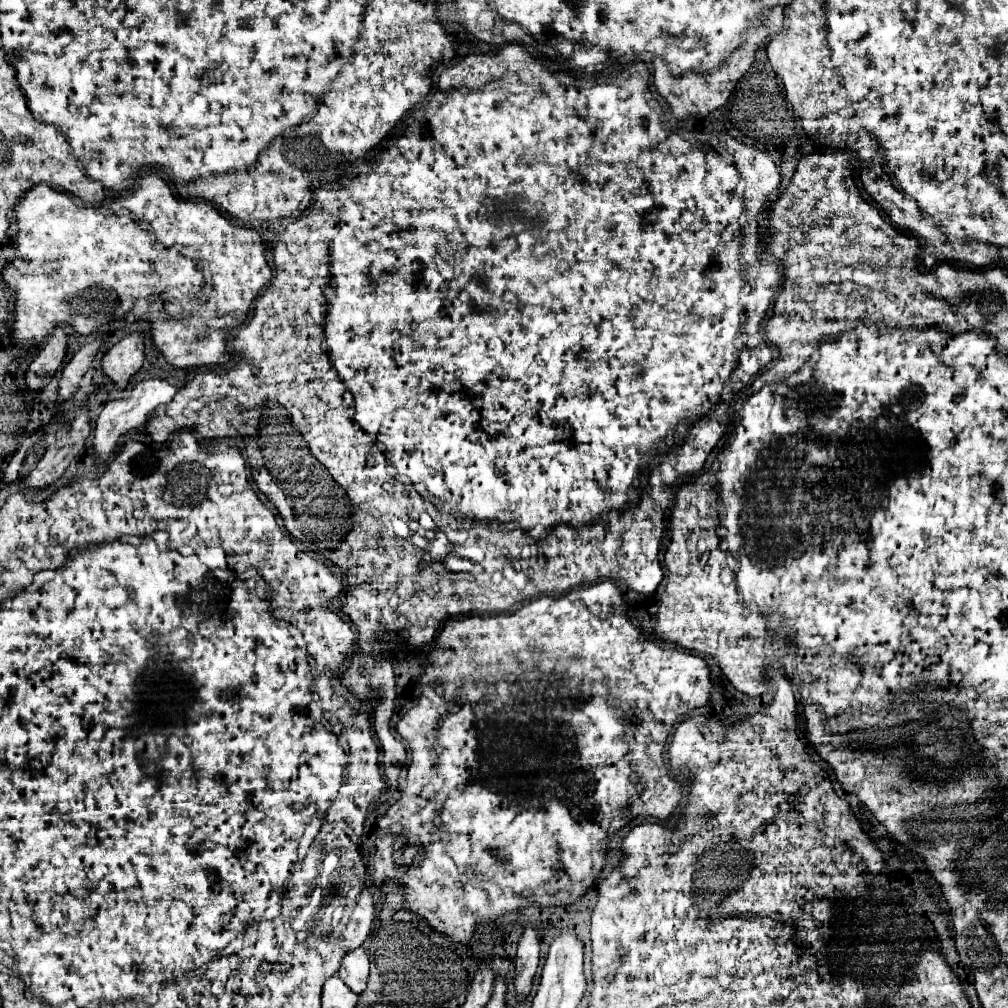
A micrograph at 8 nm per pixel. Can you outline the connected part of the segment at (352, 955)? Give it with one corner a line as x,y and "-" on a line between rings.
364,946
352,950
352,952
346,952
344,954
344,960
340,962
340,978
344,980
344,984
360,994
366,990
366,980
368,980
368,950

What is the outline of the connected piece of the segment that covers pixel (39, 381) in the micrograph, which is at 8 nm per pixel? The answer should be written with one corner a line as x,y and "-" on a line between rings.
58,326
54,330
54,334
50,336
50,340
46,342
46,346
36,356
36,360
30,364
30,368
26,372
26,384
32,390
40,390
40,388
48,386
50,380
54,378
56,370
64,362
66,352
68,352
68,334
66,334
64,326

